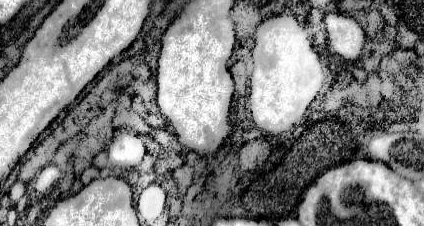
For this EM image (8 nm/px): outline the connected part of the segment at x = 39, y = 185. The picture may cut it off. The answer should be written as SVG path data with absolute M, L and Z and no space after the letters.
M46 166L35 178L35 190L38 195L44 196L57 183L61 173L56 166Z

